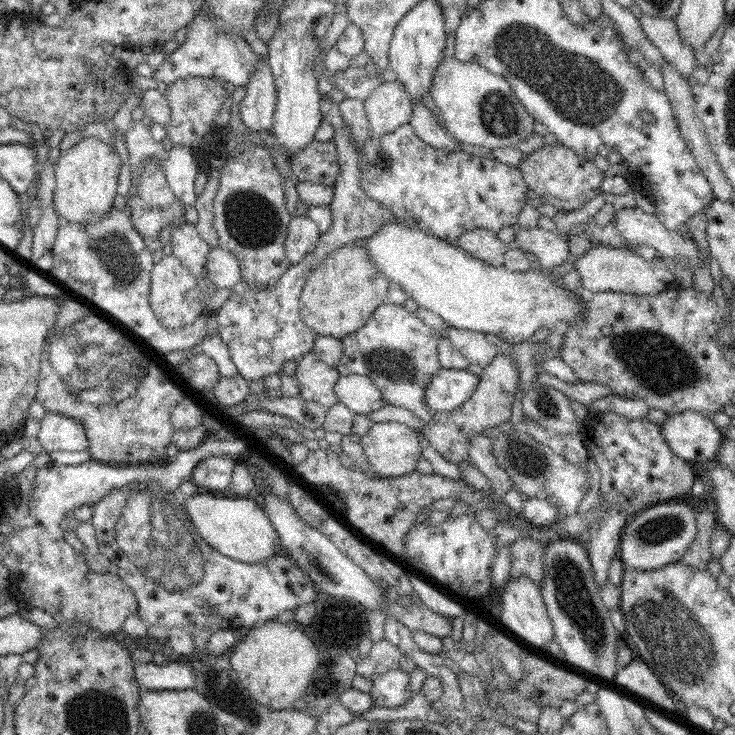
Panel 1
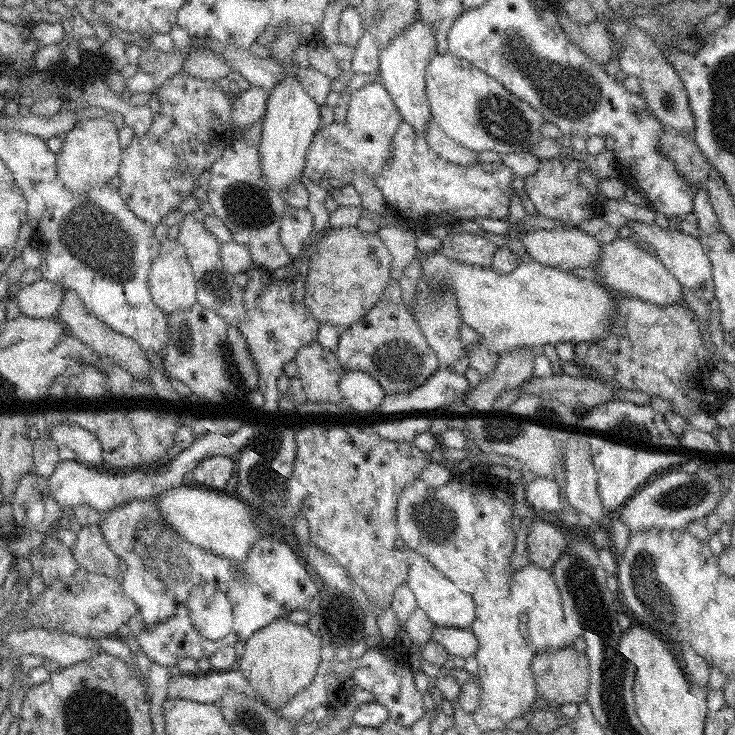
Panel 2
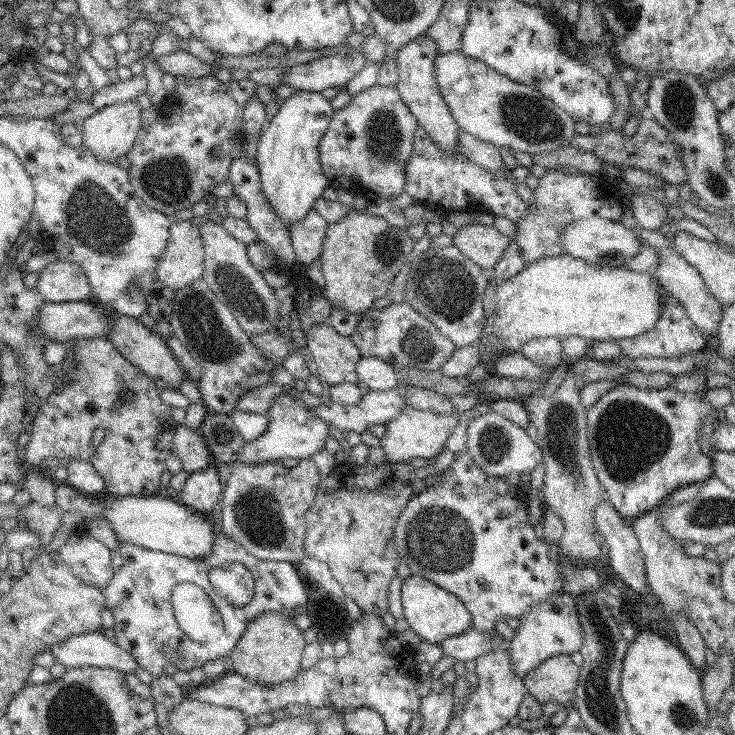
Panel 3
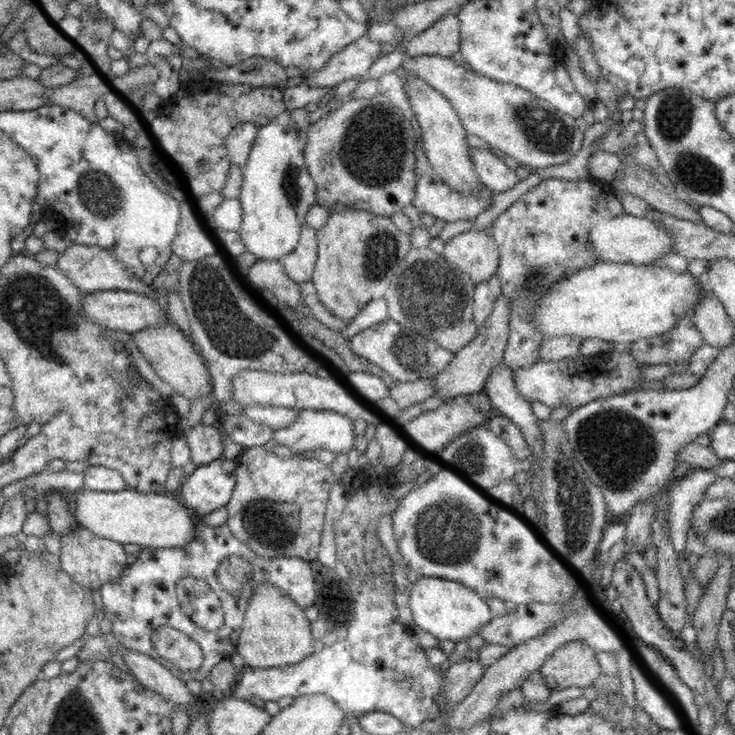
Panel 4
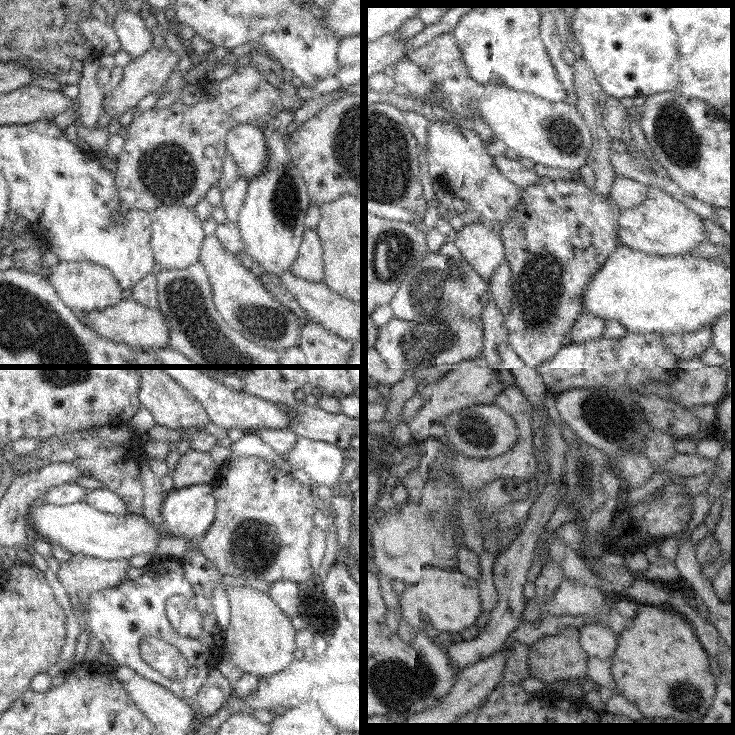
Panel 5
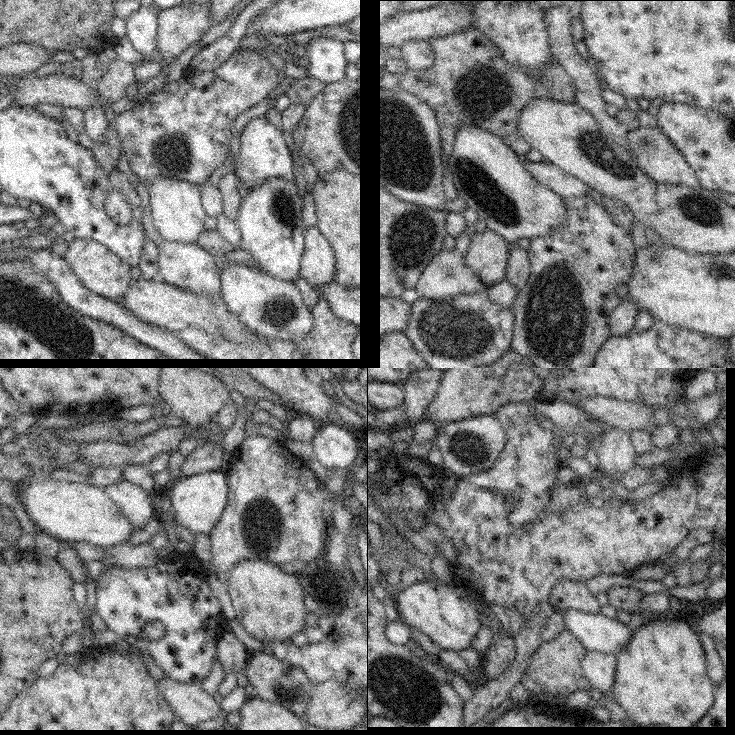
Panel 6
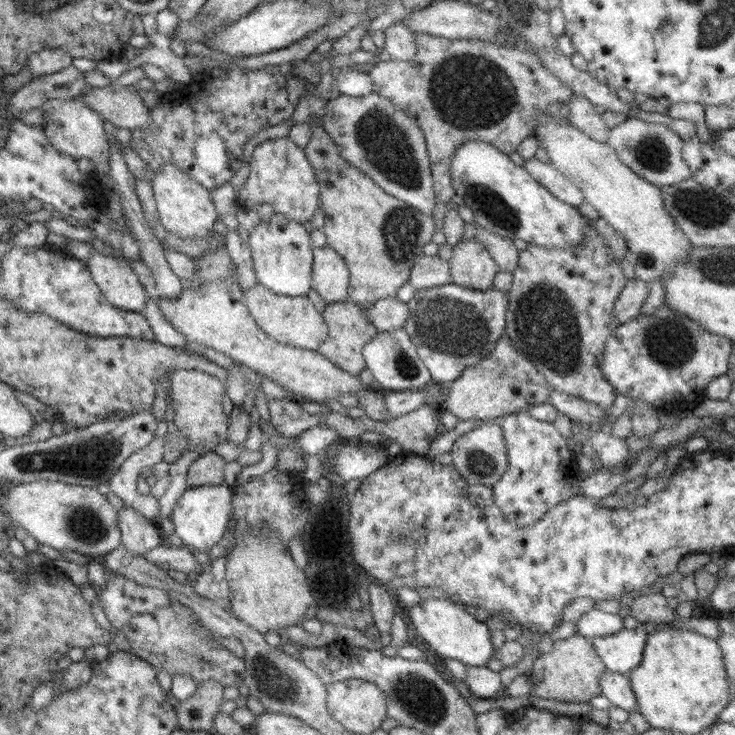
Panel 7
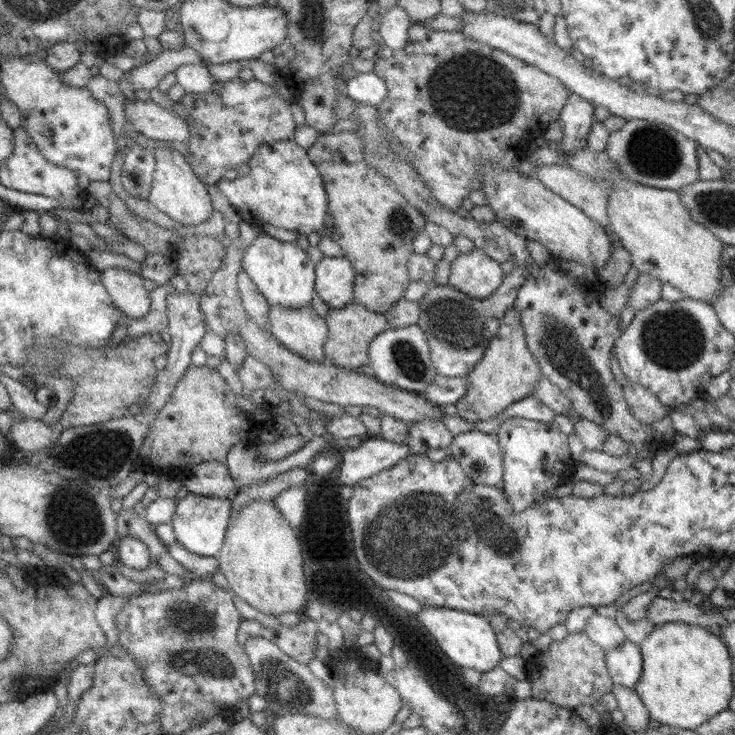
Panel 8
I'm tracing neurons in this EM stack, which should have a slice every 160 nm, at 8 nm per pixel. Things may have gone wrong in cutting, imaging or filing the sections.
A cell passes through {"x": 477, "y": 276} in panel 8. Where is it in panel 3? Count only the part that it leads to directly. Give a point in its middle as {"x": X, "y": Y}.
{"x": 484, "y": 245}

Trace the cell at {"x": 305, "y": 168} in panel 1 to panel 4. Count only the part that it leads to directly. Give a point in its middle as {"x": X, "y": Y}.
{"x": 363, "y": 154}

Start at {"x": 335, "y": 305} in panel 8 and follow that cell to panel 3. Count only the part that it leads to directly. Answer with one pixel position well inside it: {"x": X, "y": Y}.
{"x": 307, "y": 235}

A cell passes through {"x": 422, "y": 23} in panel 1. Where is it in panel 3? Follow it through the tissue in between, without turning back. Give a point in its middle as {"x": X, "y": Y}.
{"x": 417, "y": 88}

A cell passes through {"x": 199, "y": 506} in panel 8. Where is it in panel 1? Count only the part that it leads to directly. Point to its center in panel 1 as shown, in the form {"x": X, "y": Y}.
{"x": 213, "y": 474}

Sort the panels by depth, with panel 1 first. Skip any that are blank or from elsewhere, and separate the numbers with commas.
1, 2, 3, 4, 5, 6, 7, 8

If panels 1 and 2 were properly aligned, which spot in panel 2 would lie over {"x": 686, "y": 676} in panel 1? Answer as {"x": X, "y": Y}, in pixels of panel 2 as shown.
{"x": 687, "y": 649}

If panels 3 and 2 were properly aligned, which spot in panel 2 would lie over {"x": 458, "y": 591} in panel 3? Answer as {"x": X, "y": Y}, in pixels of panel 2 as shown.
{"x": 449, "y": 573}

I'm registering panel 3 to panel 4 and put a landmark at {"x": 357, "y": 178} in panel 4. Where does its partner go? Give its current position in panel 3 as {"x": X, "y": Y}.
{"x": 365, "y": 170}

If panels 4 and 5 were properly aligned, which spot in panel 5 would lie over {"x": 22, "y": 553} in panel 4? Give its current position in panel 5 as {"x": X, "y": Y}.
{"x": 9, "y": 567}

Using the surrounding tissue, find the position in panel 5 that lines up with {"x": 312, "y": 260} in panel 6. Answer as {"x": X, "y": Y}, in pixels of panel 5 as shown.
{"x": 310, "y": 274}

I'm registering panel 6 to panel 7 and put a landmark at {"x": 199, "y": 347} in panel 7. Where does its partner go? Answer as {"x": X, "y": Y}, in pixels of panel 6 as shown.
{"x": 191, "y": 338}

